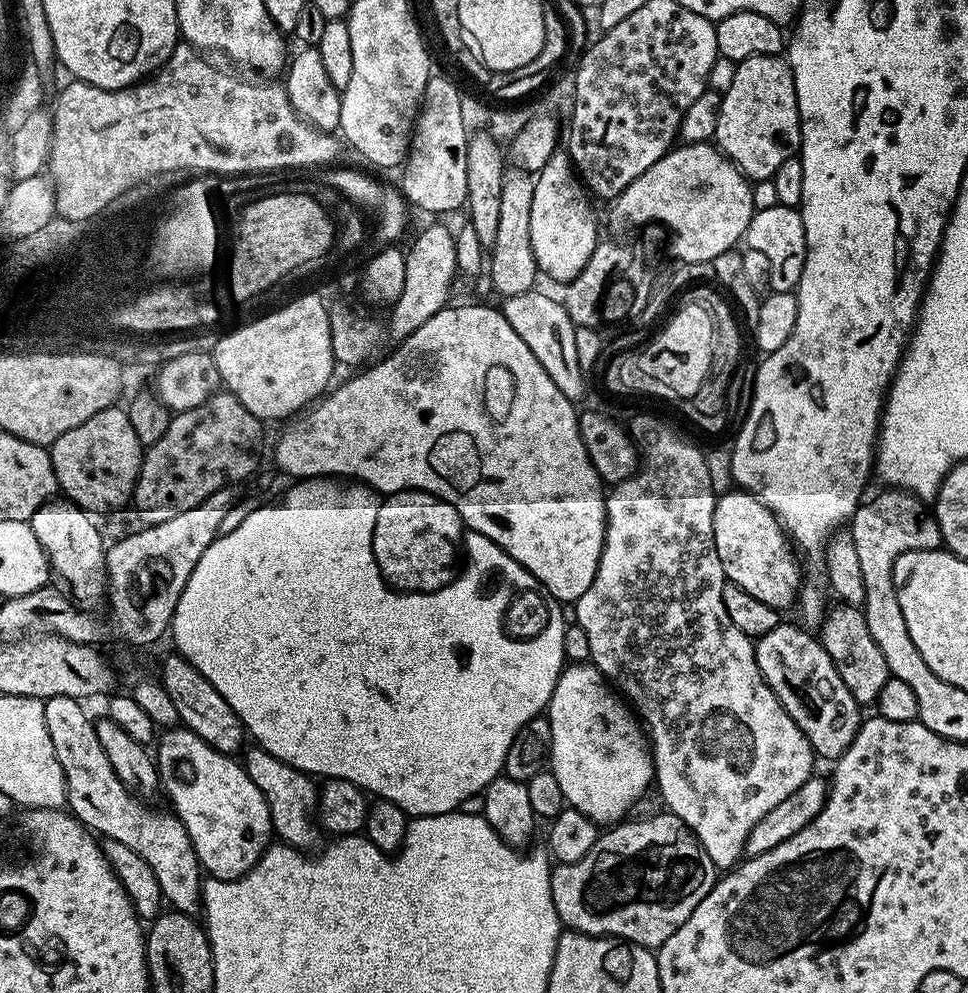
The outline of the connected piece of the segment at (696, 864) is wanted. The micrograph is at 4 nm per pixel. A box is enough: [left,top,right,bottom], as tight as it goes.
[552,810,718,950]

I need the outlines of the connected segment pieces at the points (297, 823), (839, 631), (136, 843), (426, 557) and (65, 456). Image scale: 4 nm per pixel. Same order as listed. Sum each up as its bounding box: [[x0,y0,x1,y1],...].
[[242,746,322,850],[818,603,890,706],[44,696,202,917],[372,489,465,593],[50,407,142,512]]

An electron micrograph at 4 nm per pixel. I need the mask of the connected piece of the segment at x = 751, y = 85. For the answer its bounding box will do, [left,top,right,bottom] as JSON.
[714,56,800,181]

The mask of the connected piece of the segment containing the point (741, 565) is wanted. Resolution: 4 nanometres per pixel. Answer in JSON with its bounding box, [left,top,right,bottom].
[712,490,802,610]

